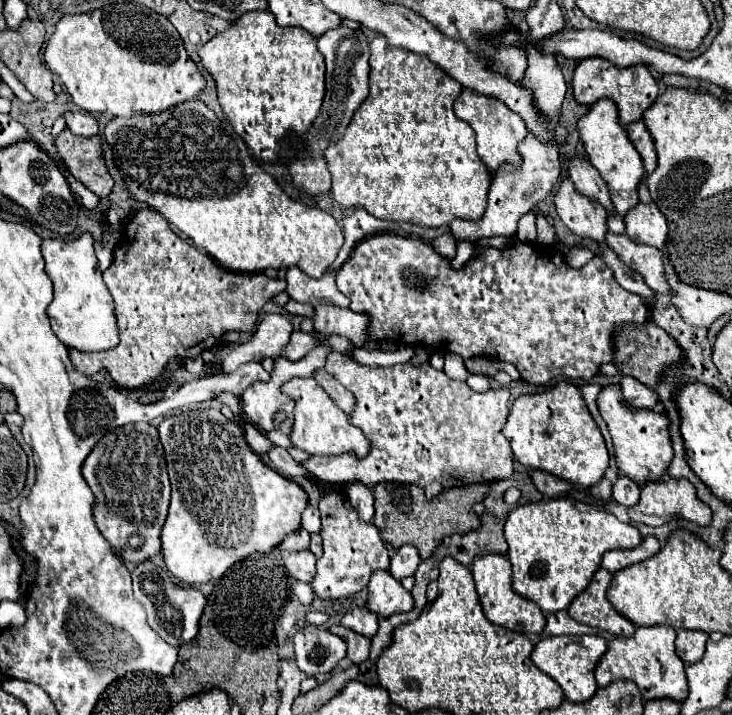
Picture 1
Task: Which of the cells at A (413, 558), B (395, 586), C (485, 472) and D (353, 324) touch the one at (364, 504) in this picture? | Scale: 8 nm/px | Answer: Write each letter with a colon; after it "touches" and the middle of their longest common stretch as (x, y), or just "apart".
A: apart
B: apart
C: touches (360, 481)
D: apart

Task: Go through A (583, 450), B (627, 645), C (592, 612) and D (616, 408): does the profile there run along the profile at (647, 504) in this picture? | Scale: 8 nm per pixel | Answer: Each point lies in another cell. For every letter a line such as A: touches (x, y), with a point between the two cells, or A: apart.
A: apart
B: apart
C: apart
D: touches (654, 480)

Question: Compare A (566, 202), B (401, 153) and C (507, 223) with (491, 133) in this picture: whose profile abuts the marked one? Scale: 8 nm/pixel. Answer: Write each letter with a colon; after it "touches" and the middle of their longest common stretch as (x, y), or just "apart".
A: apart
B: touches (473, 130)
C: touches (518, 153)

